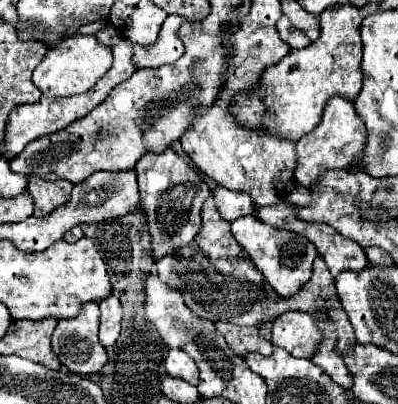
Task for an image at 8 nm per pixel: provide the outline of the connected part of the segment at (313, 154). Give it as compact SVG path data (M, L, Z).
M333 97L327 107L323 121L317 125L315 131L303 135L297 141L297 167L295 167L295 179L303 187L311 187L313 181L317 181L319 173L327 169L349 169L353 161L357 159L357 153L365 147L365 125L359 119L359 115L353 109L351 101L345 101L343 97Z

